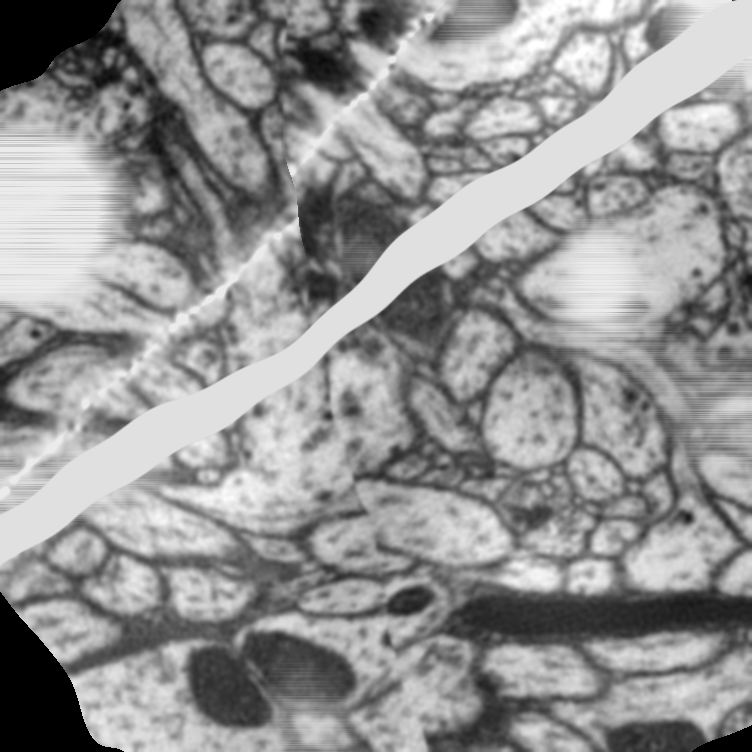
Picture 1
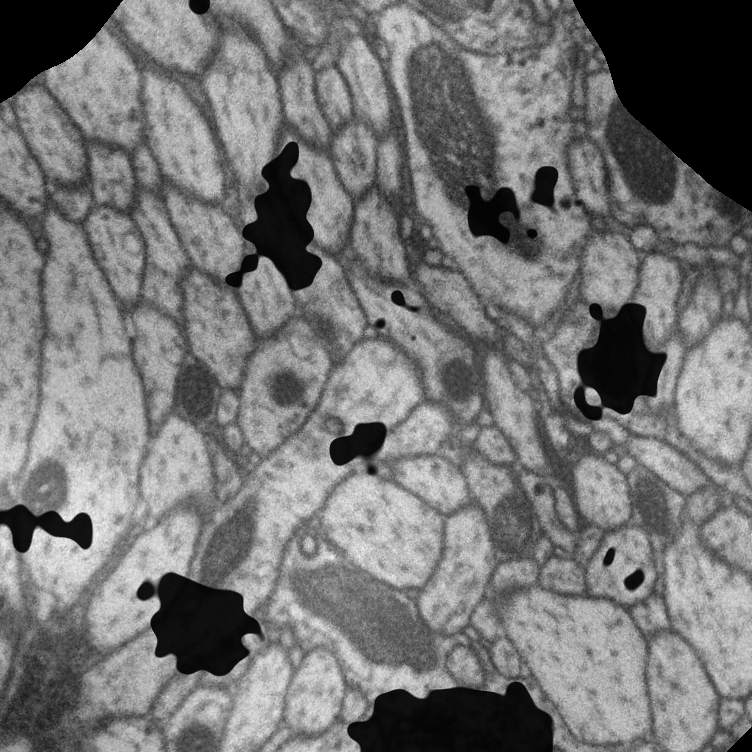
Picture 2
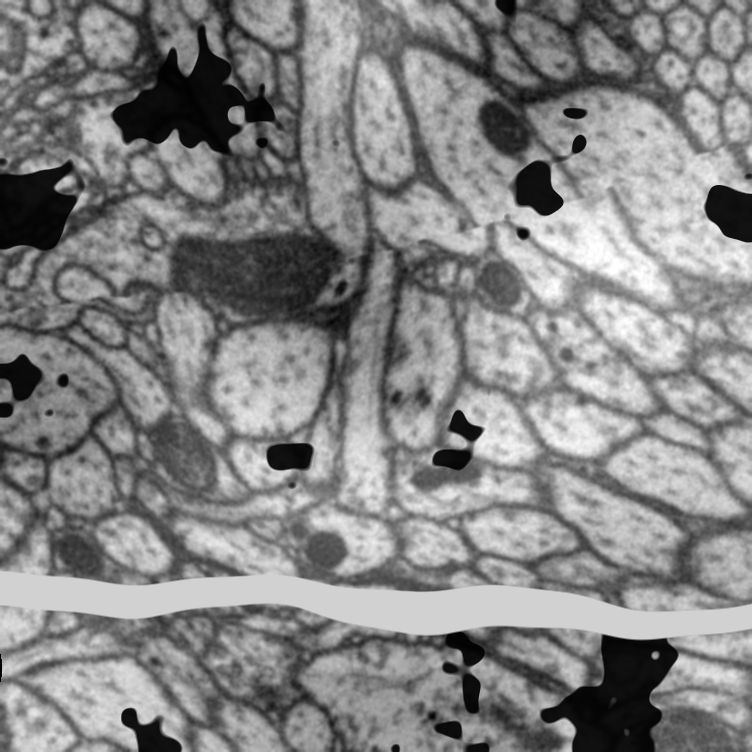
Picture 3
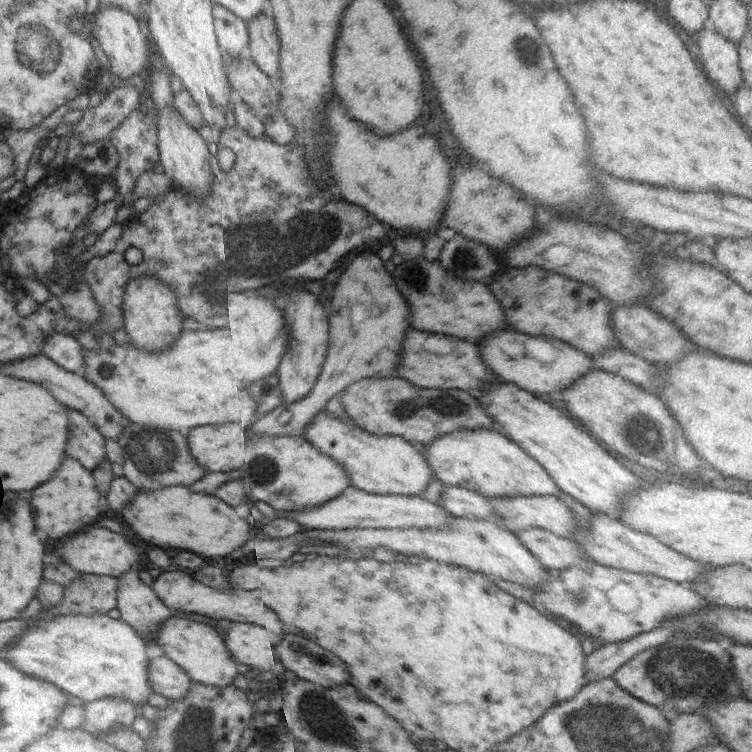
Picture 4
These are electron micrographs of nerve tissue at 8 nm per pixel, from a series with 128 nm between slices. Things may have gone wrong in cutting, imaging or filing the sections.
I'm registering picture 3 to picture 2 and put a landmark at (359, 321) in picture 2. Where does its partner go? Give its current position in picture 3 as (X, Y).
(419, 509)

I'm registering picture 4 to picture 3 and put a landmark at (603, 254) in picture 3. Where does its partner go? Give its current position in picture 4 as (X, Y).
(595, 206)

